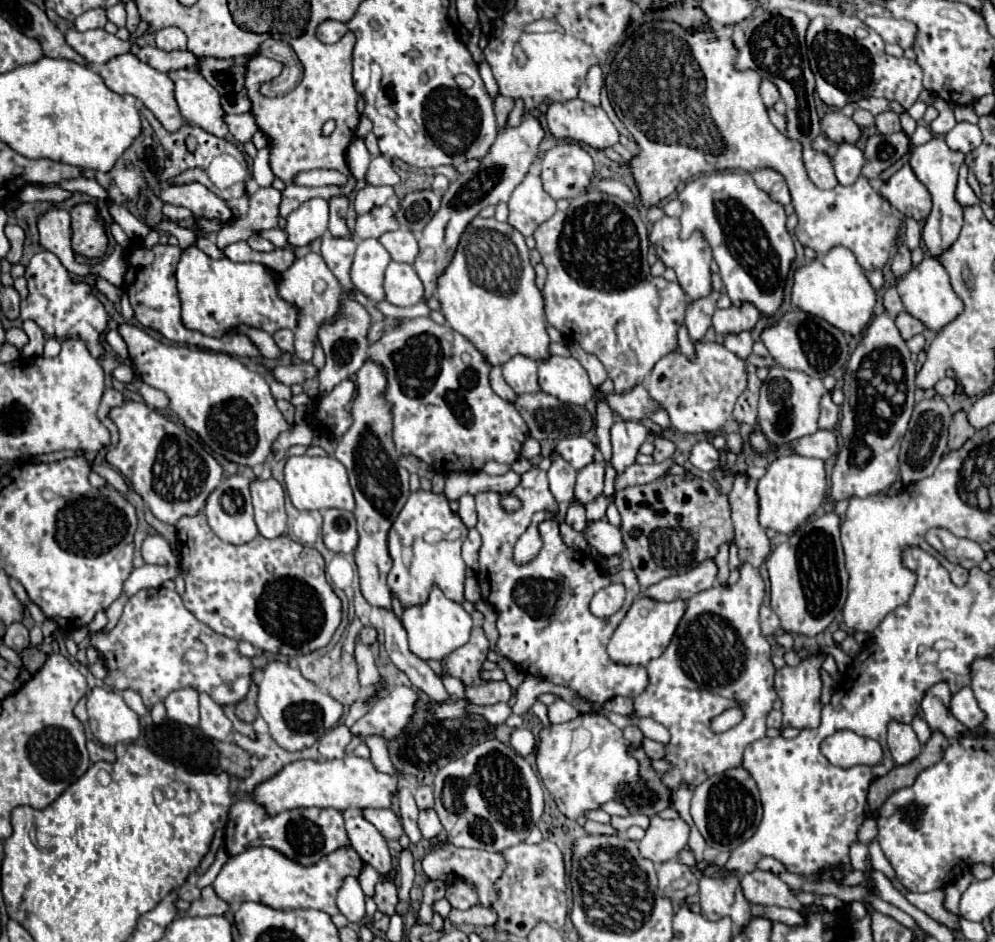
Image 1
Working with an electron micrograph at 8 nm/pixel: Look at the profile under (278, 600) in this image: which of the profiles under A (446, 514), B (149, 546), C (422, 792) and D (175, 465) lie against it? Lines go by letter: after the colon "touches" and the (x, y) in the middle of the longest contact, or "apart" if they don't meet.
A: apart
B: touches (178, 559)
C: apart
D: touches (187, 515)

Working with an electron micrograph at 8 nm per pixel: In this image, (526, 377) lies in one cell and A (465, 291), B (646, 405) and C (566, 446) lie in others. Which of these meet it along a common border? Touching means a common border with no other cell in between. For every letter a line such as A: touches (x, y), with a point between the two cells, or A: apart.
A: touches (519, 354)
B: apart
C: apart

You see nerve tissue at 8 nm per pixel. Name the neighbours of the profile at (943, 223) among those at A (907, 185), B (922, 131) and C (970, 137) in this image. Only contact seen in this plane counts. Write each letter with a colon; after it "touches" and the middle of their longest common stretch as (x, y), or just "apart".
A: touches (925, 188)
B: touches (923, 143)
C: touches (952, 148)

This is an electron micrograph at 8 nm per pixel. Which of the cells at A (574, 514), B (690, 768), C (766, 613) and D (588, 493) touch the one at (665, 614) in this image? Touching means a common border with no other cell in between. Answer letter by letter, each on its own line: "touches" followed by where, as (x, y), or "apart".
A: apart
B: touches (671, 637)
C: apart
D: apart

